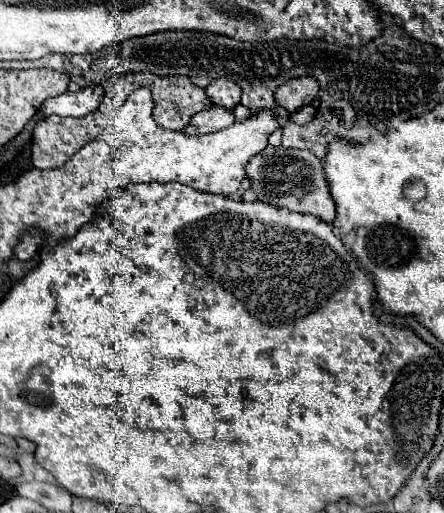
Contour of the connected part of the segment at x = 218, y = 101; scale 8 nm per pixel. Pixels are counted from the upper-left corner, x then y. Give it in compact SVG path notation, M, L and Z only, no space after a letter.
M217 79L207 87L207 95L213 99L213 105L233 109L241 99L241 87L229 79Z

